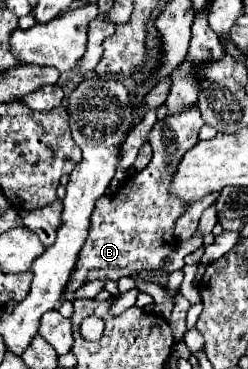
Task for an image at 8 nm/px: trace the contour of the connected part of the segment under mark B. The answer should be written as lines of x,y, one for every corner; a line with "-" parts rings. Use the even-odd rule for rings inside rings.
197,103
181,113
165,115
161,123
153,125
149,133
149,145
153,147
151,163
137,175
131,175
115,195
103,195
97,199
91,213
91,231
83,251
79,253
79,267
75,267
75,275
71,275
71,287
67,287
65,299
73,301
73,291
85,281
117,281
119,277
129,277
143,269
151,271
165,263
177,243
173,237
173,225
187,209
185,203
179,203
179,199
167,195
169,179
183,153
197,143
197,133
201,127
203,119

